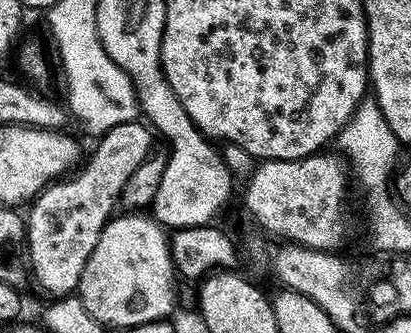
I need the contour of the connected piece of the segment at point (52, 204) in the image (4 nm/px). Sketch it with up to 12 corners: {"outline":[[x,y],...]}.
{"outline":[[128,125],[25,212],[29,272],[78,289],[125,182],[153,151]]}

